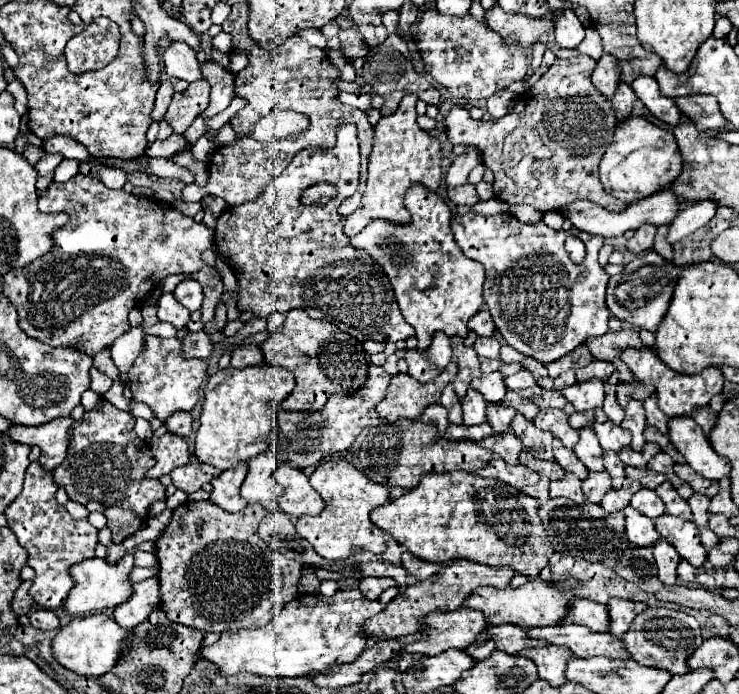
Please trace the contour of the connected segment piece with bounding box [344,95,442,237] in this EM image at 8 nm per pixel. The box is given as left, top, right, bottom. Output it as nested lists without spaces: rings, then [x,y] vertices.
[[[408,95],[400,101],[396,113],[390,117],[384,117],[374,127],[374,147],[370,155],[368,165],[368,181],[366,191],[362,195],[362,205],[344,219],[344,233],[348,237],[354,237],[360,233],[370,221],[374,219],[388,219],[394,223],[408,223],[410,213],[404,207],[404,193],[412,183],[422,183],[430,191],[438,189],[442,179],[442,167],[440,167],[440,141],[420,129],[418,115],[416,115],[416,95]]]

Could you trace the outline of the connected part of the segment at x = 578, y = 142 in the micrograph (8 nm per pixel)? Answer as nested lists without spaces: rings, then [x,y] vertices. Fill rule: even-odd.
[[[576,57],[576,59],[556,59],[552,67],[516,101],[512,113],[498,121],[474,121],[470,119],[464,107],[454,106],[445,118],[446,135],[452,145],[468,145],[476,147],[482,153],[482,161],[486,167],[494,171],[494,195],[510,205],[526,203],[534,209],[562,209],[572,201],[588,199],[598,203],[610,211],[622,211],[626,207],[624,201],[616,201],[610,193],[604,193],[604,187],[598,179],[598,163],[614,135],[614,109],[606,99],[598,93],[598,89],[590,83],[590,75],[594,71],[596,61],[592,57]],[[572,99],[586,99],[592,103],[572,103]]]

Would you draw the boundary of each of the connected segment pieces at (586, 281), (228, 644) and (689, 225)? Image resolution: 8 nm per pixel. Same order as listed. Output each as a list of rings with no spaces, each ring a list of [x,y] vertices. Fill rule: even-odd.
[[[472,211],[466,215],[452,217],[452,231],[464,255],[484,265],[486,269],[484,301],[488,305],[488,311],[492,313],[496,329],[502,333],[504,341],[512,345],[516,351],[534,357],[542,363],[550,363],[576,349],[590,335],[602,335],[608,331],[608,317],[610,317],[606,307],[608,275],[598,263],[598,251],[604,245],[602,237],[592,237],[588,233],[580,233],[578,229],[554,231],[544,221],[528,225],[516,221],[516,217],[508,213],[484,217],[484,215],[474,215]],[[568,235],[580,237],[586,245],[586,259],[582,265],[572,263],[568,253],[564,251],[564,239]]]
[[[358,589],[336,591],[332,597],[320,593],[298,595],[284,609],[272,617],[262,629],[242,629],[236,633],[222,633],[220,639],[200,651],[202,657],[216,663],[224,675],[240,671],[266,675],[266,677],[302,677],[310,673],[324,673],[338,663],[354,661],[368,643],[364,621],[378,615],[384,605],[366,599]]]
[[[700,201],[696,205],[686,205],[686,209],[680,209],[674,221],[668,225],[666,241],[674,245],[676,241],[692,235],[696,229],[704,227],[716,213],[716,203],[712,201]]]

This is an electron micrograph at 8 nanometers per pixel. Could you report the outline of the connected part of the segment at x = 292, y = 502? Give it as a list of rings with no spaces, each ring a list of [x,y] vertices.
[[[282,465],[276,469],[274,477],[278,485],[284,487],[278,507],[288,515],[318,515],[324,509],[324,499],[316,493],[316,489],[312,489],[308,477],[300,469]]]

